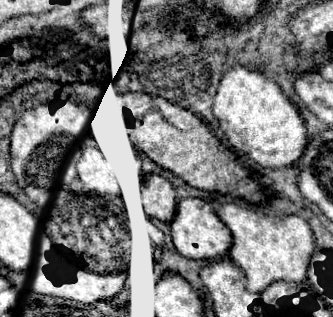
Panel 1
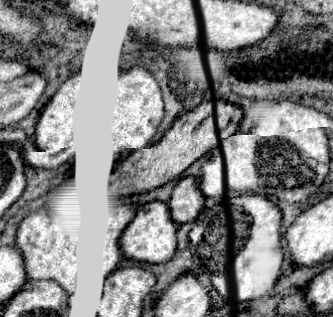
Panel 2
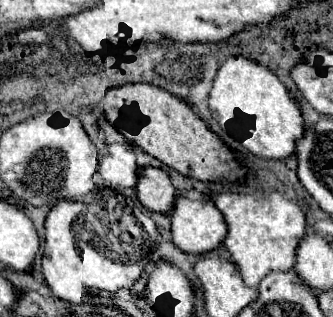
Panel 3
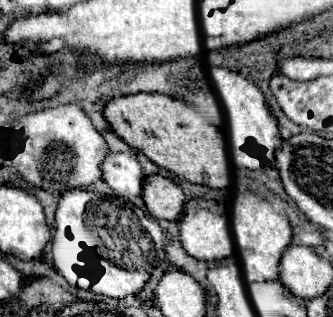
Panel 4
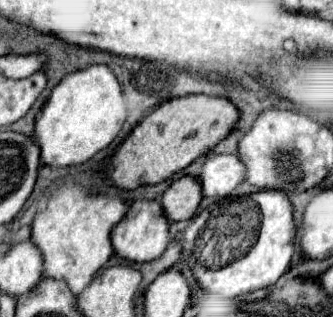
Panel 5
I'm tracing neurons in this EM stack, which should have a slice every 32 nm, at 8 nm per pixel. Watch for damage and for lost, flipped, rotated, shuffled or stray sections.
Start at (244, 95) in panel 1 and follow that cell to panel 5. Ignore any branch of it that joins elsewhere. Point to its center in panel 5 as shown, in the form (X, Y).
(85, 112)

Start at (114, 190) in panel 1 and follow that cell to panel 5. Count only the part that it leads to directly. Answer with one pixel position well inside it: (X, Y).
(221, 175)

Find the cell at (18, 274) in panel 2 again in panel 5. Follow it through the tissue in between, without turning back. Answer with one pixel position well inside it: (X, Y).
(17, 271)

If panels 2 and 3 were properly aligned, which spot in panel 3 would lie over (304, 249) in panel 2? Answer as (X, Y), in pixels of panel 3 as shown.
(23, 255)

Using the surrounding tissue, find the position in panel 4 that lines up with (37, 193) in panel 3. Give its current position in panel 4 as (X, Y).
(52, 181)

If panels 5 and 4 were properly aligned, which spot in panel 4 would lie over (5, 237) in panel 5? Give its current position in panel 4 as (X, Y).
(317, 238)

